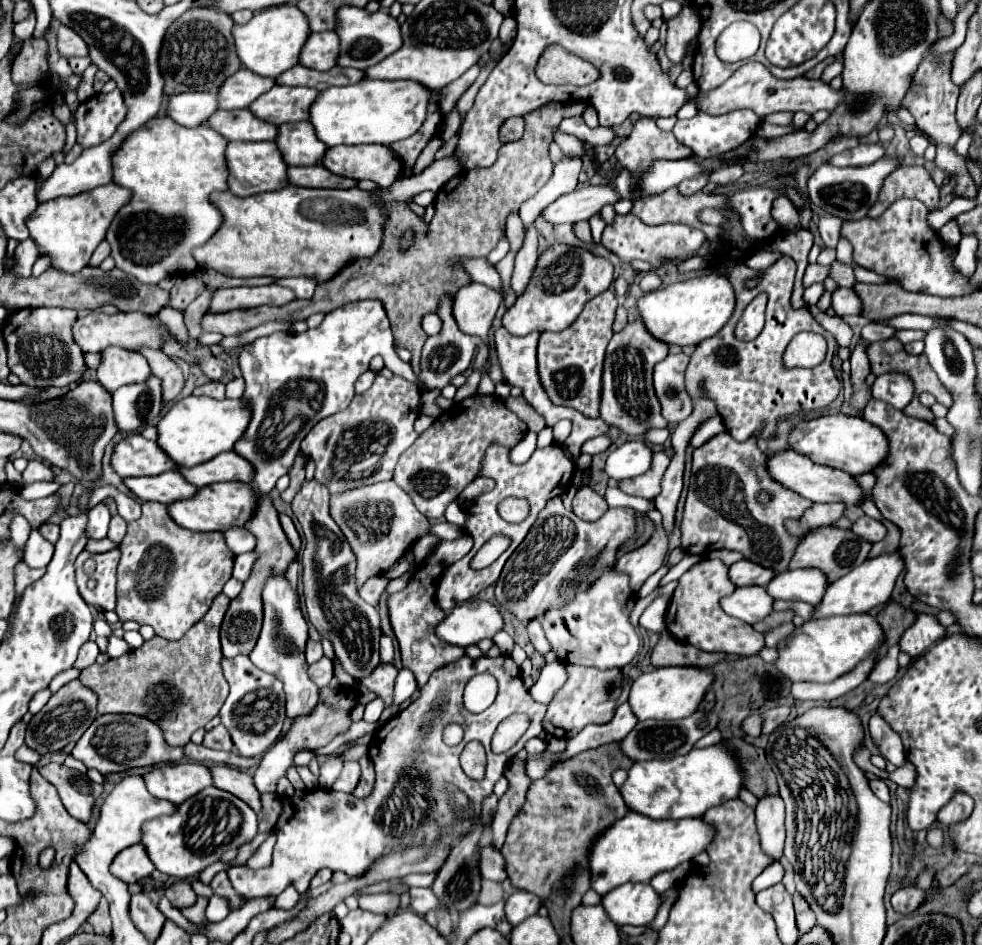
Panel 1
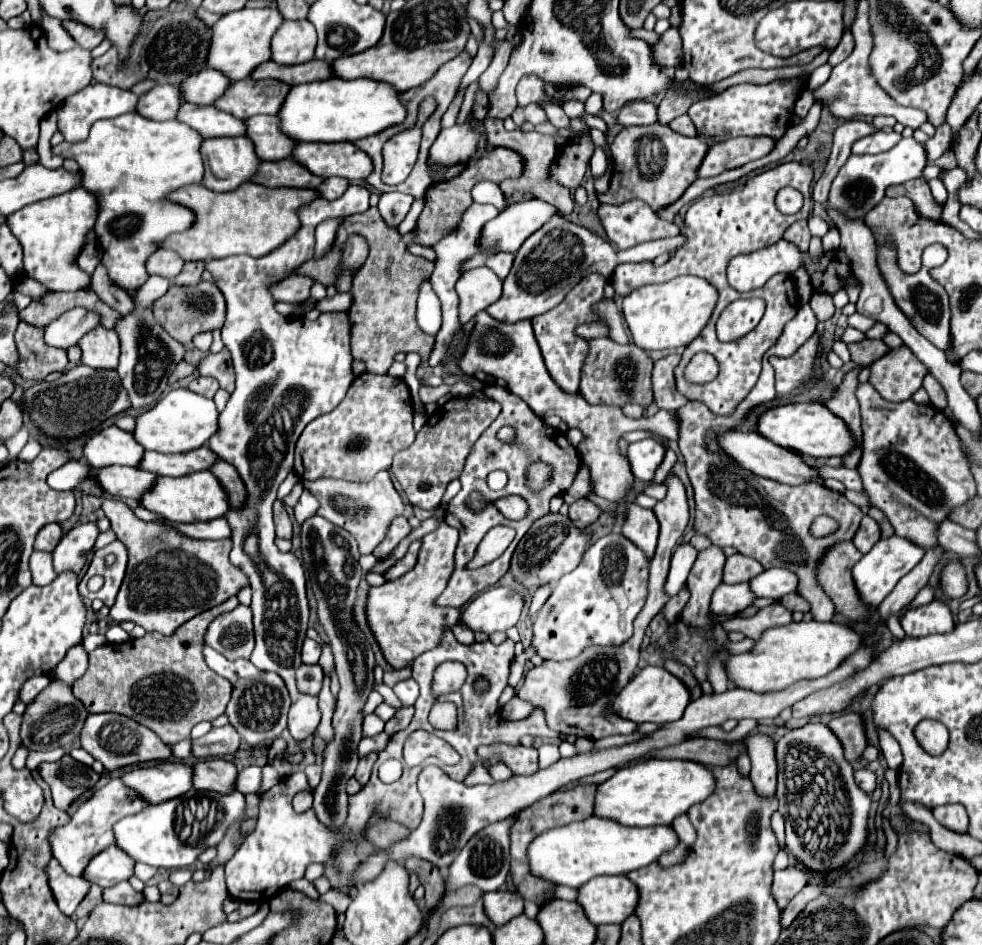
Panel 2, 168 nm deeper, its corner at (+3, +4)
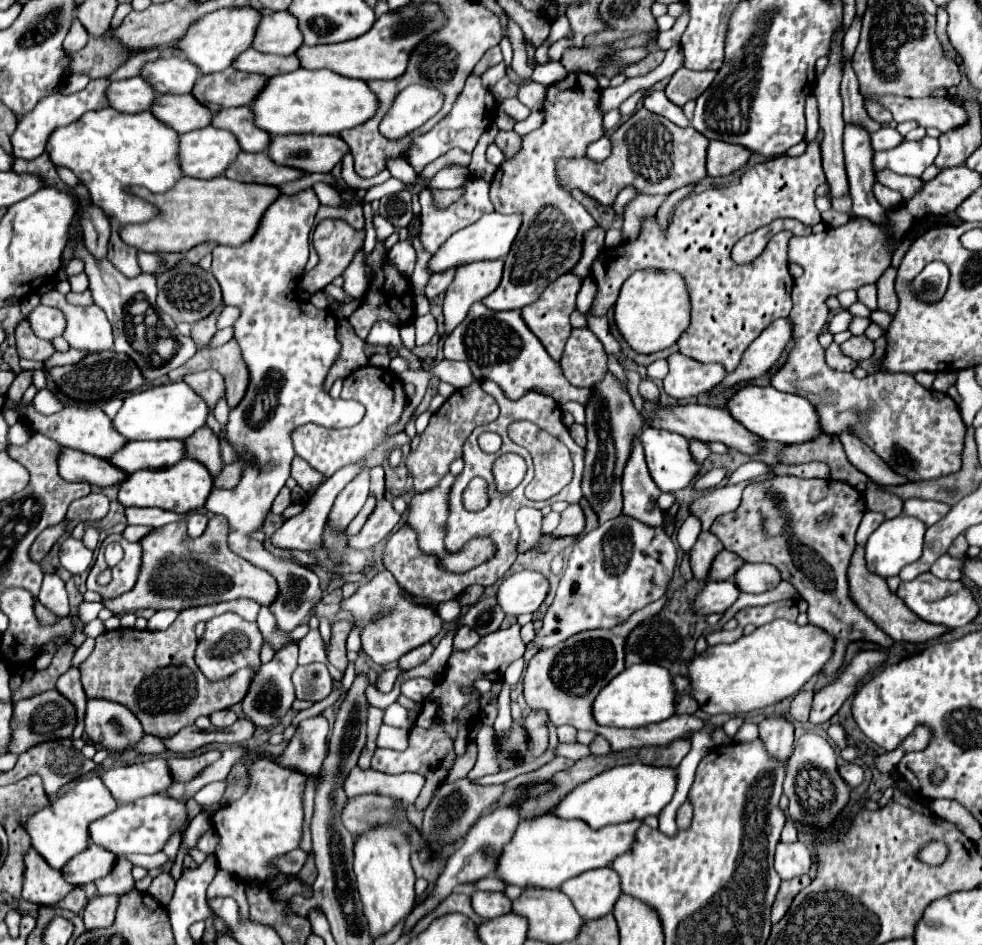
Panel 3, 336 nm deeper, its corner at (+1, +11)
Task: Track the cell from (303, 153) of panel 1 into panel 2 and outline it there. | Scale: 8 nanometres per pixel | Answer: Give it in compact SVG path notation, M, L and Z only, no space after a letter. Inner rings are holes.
M255 115L249 119L243 119L245 123L245 137L249 137L255 145L255 153L261 161L281 161L287 159L289 147L293 147L293 143L289 143L289 139L285 139L285 135L281 135L277 131L277 117L275 115Z

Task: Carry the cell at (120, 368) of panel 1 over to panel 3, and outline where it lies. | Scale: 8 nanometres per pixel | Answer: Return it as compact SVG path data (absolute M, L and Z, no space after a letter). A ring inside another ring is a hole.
M49 290L39 294L41 304L63 310L67 318L67 328L63 338L71 344L71 348L95 354L113 348L113 328L107 320L105 312L99 306L71 306L65 302L65 296L57 290Z

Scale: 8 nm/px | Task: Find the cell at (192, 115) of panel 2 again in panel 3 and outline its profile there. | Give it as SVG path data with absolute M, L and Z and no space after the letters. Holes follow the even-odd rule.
M191 94L157 96L151 112L155 118L165 122L179 134L211 126L211 116L215 116L209 108L203 108L203 104L199 104Z

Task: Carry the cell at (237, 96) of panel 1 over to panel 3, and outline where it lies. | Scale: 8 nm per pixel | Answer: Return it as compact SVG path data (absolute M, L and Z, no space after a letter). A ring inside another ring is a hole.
M161 58L145 64L141 76L159 94L191 94L191 88L195 88L195 80L201 76L201 72L189 60Z

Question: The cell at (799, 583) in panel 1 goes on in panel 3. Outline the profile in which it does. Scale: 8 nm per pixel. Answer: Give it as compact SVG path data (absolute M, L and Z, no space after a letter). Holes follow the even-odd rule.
M743 564L735 574L735 582L741 592L761 594L773 590L781 582L781 576L773 564Z

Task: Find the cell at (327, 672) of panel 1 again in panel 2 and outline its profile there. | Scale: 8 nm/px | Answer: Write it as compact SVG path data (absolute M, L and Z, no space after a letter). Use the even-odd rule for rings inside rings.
M301 665L297 669L297 689L307 695L319 695L323 685L321 665Z

